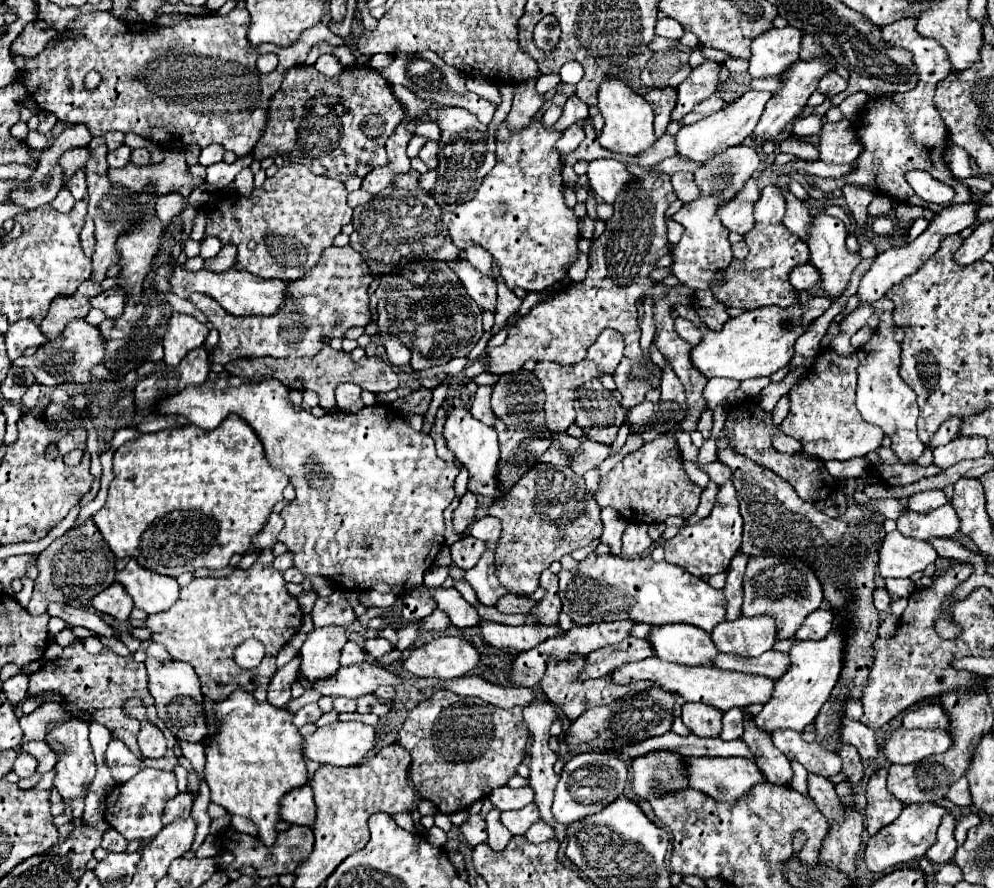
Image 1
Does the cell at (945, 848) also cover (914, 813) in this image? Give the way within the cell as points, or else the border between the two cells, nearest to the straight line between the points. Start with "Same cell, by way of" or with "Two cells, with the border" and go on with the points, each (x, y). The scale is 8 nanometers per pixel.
Two cells, with the border (925, 857), (926, 849), (929, 849), (936, 840), (937, 830), (939, 829), (939, 826), (942, 824), (944, 817), (946, 815), (949, 815), (950, 813)

